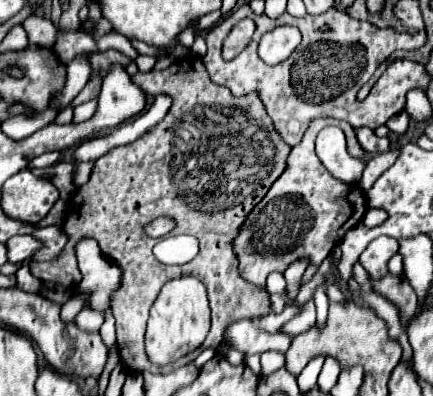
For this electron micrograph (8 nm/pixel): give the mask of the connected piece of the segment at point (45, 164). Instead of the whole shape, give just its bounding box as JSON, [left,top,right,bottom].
[29,152,61,168]

